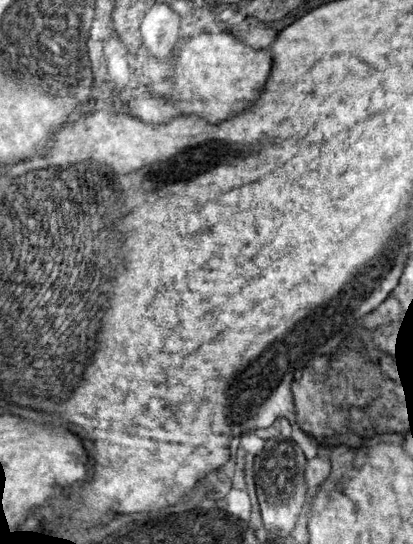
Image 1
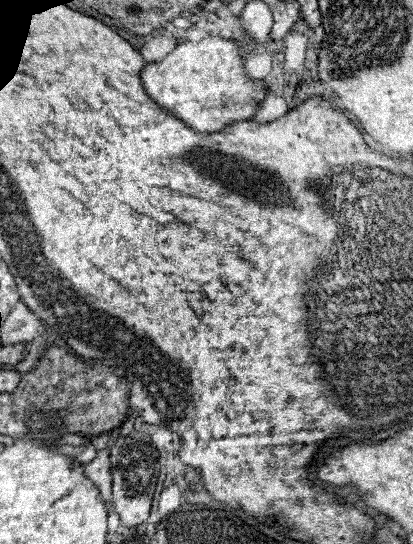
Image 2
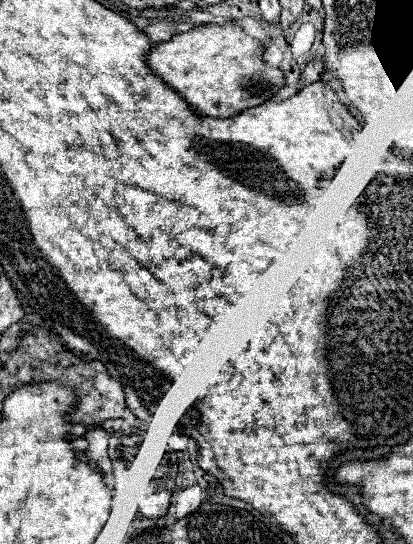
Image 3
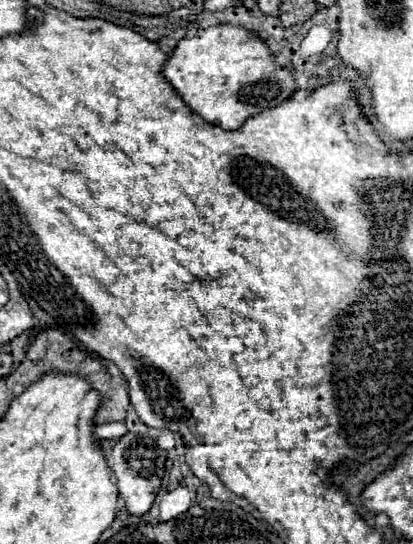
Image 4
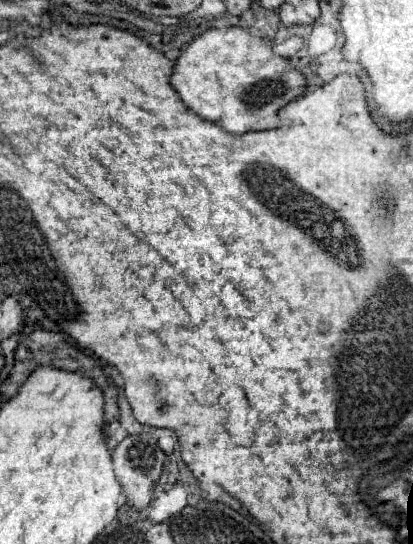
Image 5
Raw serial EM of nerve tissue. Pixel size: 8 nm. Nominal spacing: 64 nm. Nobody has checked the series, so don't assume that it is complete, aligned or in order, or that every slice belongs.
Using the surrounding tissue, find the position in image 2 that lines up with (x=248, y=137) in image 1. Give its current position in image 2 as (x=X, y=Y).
(x=161, y=144)

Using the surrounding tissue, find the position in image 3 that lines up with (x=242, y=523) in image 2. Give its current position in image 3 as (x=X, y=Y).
(x=264, y=524)

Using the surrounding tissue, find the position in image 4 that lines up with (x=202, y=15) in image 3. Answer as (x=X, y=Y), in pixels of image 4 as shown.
(x=198, y=20)

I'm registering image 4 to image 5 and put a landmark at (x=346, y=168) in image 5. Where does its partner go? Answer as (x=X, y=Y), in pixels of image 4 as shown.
(x=350, y=175)

